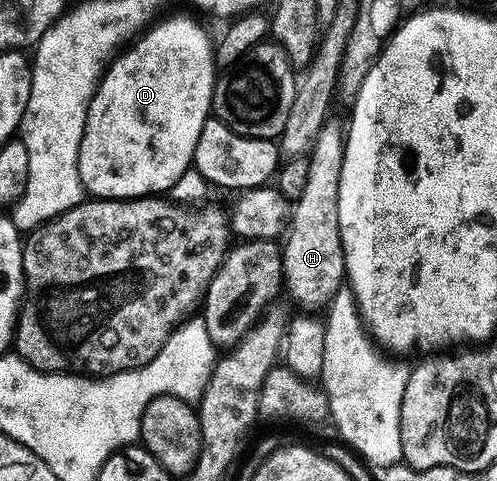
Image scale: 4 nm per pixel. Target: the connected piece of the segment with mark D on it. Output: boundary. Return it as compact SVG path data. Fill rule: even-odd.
M172 17L169 21L162 22L161 25L155 25L153 24L147 31L141 32L109 64L104 76L100 78L96 94L93 95L92 101L88 104L86 127L78 151L78 175L84 184L85 194L91 195L93 198L135 199L149 195L164 195L172 190L174 183L178 183L178 179L186 170L193 168L192 156L198 147L198 135L202 135L202 127L209 121L212 113L212 87L218 76L218 68L213 61L214 41L213 38L208 38L207 31L198 22L191 21L188 17Z

